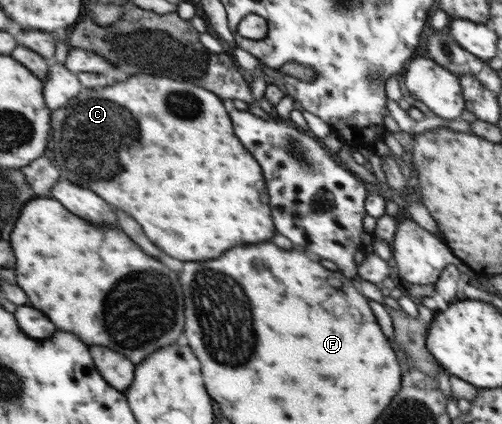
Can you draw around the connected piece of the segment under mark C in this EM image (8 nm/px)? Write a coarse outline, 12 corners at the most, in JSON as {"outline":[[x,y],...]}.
{"outline":[[128,77],[52,113],[66,179],[174,259],[274,233],[210,91]]}

